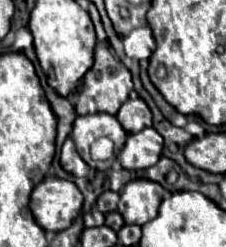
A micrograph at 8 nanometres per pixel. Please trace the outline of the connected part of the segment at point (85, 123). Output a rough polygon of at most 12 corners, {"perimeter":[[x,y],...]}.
{"perimeter":[[115,115],[77,117],[71,139],[83,161],[93,169],[109,169],[111,161],[93,161],[91,143],[109,137],[115,157],[127,133]]}

